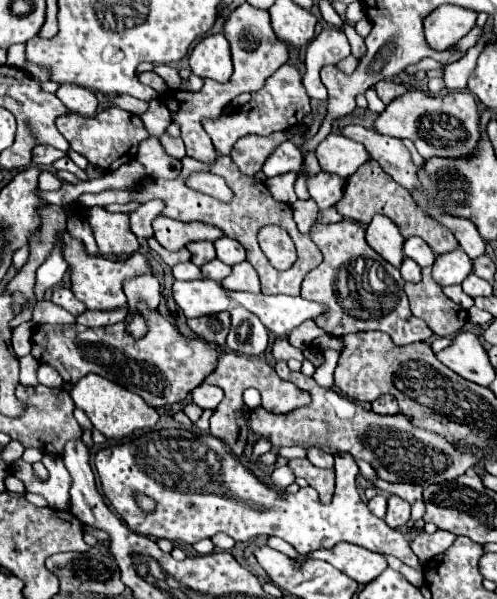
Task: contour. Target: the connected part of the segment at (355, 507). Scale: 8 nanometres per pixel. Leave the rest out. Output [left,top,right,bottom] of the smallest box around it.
[95,429,423,571]

